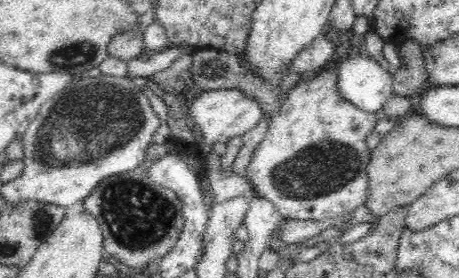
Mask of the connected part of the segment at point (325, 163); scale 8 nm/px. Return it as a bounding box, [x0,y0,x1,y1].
[246,65,378,221]

